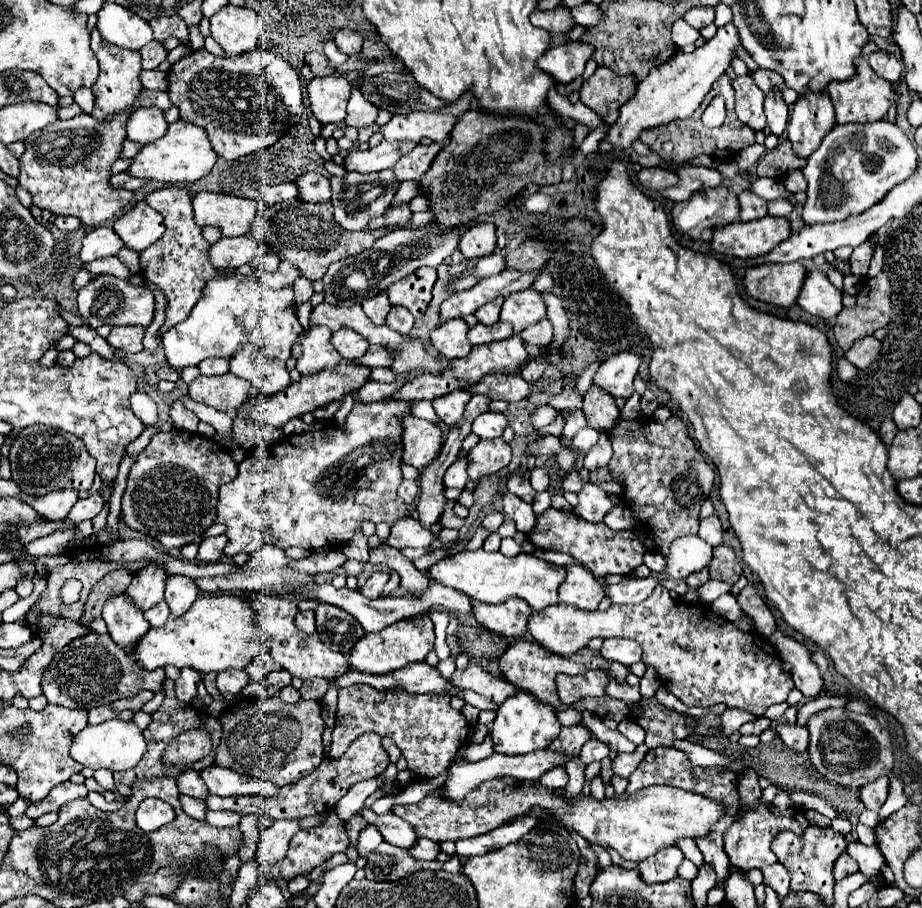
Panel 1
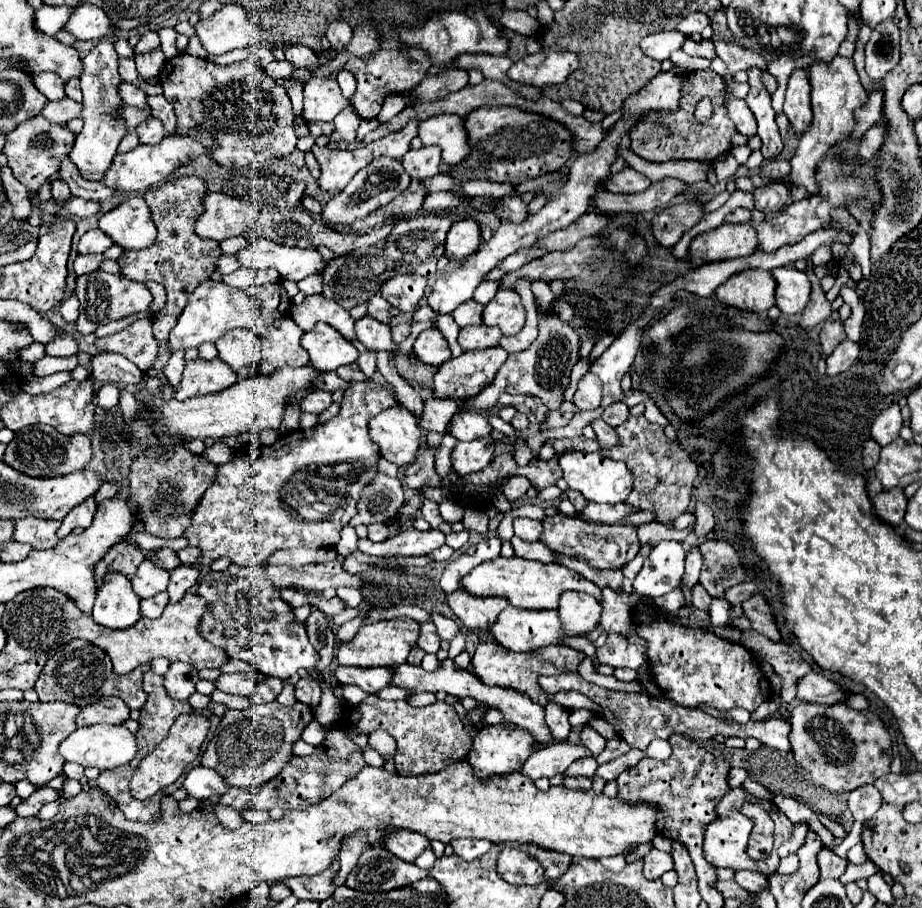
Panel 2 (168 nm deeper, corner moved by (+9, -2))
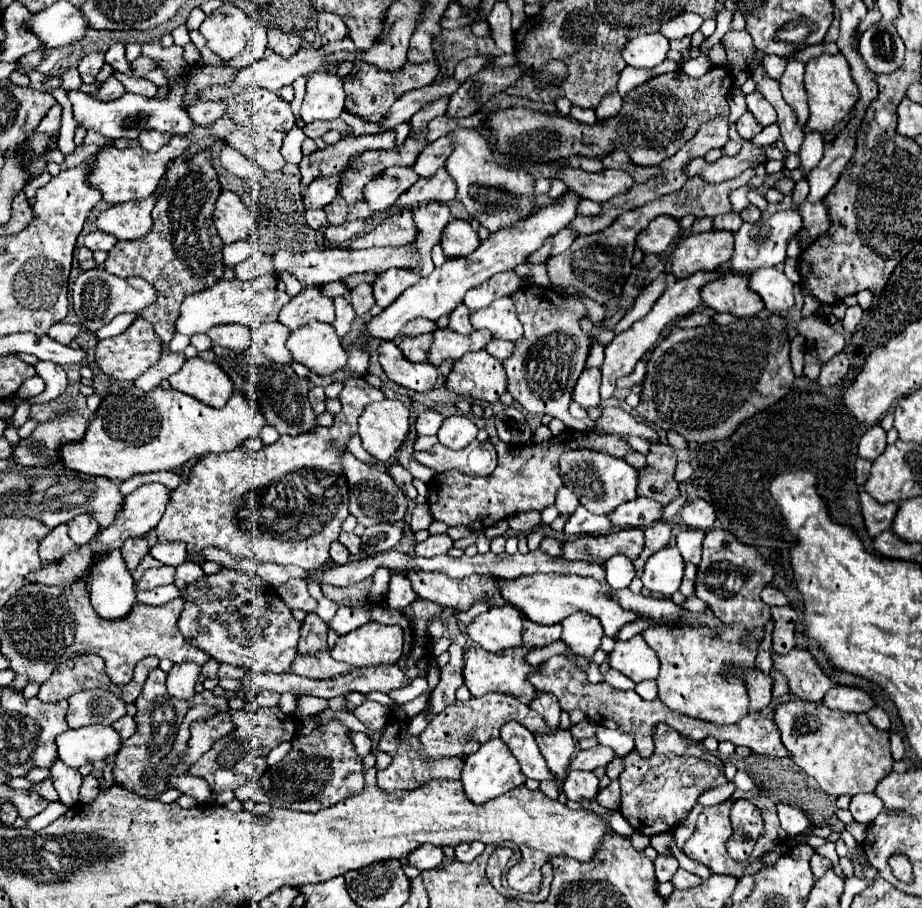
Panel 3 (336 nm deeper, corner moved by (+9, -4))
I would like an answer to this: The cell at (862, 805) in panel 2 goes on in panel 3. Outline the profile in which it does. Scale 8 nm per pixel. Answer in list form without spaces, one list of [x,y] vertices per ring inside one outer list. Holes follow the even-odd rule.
[[[860,794],[850,802],[850,812],[856,822],[870,824],[882,812],[882,800],[876,794]]]

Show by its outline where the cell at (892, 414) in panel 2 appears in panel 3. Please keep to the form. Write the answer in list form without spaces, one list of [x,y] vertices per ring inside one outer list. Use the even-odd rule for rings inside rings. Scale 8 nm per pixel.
[[[874,424],[858,442],[858,456],[864,460],[876,460],[886,448],[886,432]]]

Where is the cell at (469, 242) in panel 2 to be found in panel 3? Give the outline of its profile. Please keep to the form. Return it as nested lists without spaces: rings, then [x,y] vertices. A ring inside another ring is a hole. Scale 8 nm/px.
[[[450,220],[448,228],[442,232],[442,250],[446,258],[460,258],[468,256],[480,246],[478,234],[472,230],[470,222],[466,220]]]

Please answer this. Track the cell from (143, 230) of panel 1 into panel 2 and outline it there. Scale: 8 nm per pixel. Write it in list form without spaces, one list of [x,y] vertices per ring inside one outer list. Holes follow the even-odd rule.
[[[142,196],[124,200],[100,218],[100,230],[124,250],[142,250],[156,240],[156,226]]]

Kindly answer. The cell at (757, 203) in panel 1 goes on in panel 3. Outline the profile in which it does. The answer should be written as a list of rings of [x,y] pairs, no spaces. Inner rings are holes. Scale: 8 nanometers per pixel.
[[[736,212],[720,214],[720,216],[716,216],[716,218],[714,218],[714,222],[712,222],[712,228],[714,228],[714,230],[728,230],[728,232],[736,232],[740,226],[742,226],[742,218],[740,218],[740,214],[736,214]]]

